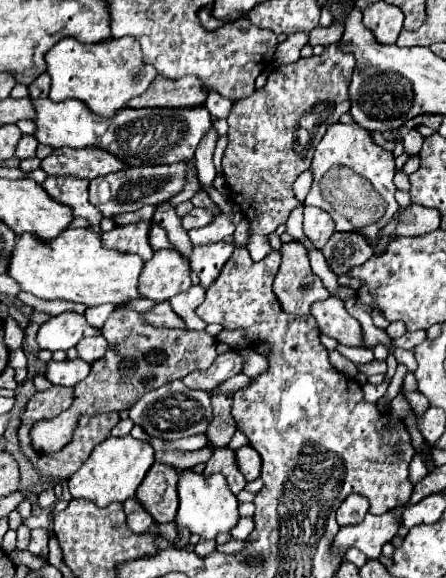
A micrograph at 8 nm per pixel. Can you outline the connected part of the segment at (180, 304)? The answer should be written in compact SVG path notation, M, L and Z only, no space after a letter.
M192 286L188 292L170 298L170 306L184 320L186 330L204 330L206 328L206 322L202 322L194 312L200 306L200 302L204 300L204 294L206 290L202 286Z

